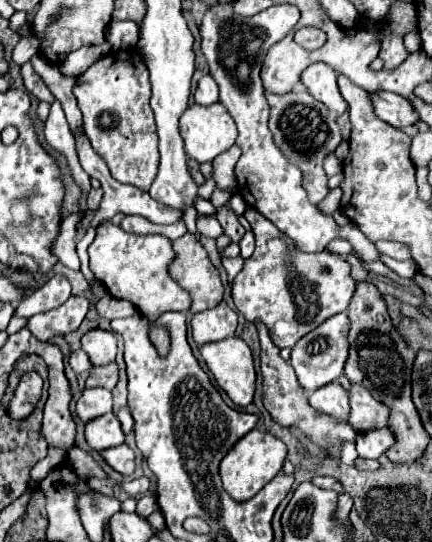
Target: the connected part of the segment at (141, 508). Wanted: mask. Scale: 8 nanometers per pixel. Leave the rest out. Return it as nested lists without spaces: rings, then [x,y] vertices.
[[[143,495],[143,497],[137,501],[137,509],[135,509],[135,513],[137,513],[139,517],[149,517],[155,509],[157,509],[155,497],[153,497],[153,495]]]

